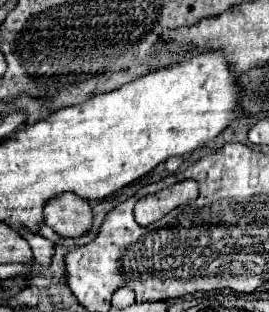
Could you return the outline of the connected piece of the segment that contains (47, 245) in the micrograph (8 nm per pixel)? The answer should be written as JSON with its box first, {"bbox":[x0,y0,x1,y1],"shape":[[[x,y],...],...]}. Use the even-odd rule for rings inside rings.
{"bbox":[20,229,54,267],"shape":[[[20,229],[20,235],[30,243],[32,251],[34,251],[33,256],[36,262],[40,265],[47,267],[51,263],[51,257],[54,252],[54,244],[48,239],[44,239],[42,235],[34,235],[30,233],[28,229]]]}

